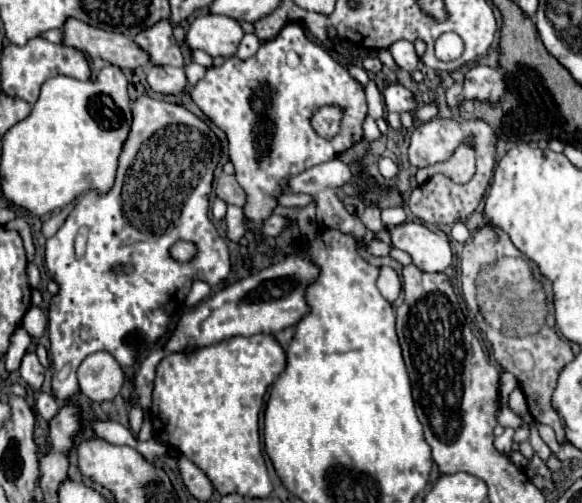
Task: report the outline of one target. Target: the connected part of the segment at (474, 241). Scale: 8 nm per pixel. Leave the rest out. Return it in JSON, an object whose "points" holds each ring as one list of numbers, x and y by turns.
{"points":[[480,228,466,244,460,254,462,268,462,294,470,310,478,312,476,302,476,276,478,272,502,256,520,256,518,248,510,242,510,238,502,230]]}

